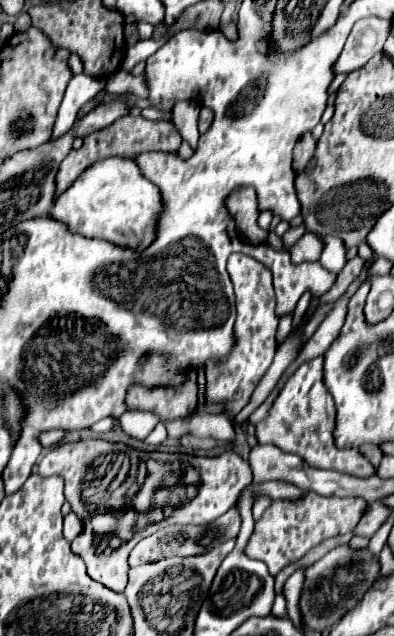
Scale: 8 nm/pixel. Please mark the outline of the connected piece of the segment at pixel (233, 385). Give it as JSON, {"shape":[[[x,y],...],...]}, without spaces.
{"shape":[[[232,253],[226,263],[230,281],[236,291],[236,309],[238,319],[234,325],[236,343],[230,351],[228,359],[224,359],[220,365],[208,367],[206,377],[206,401],[208,403],[222,403],[226,407],[226,415],[234,417],[242,407],[246,407],[254,387],[262,379],[262,375],[268,371],[274,353],[276,353],[276,327],[278,317],[274,313],[276,299],[274,299],[274,287],[272,287],[272,273],[258,263],[252,257],[246,257],[242,253]]]}

